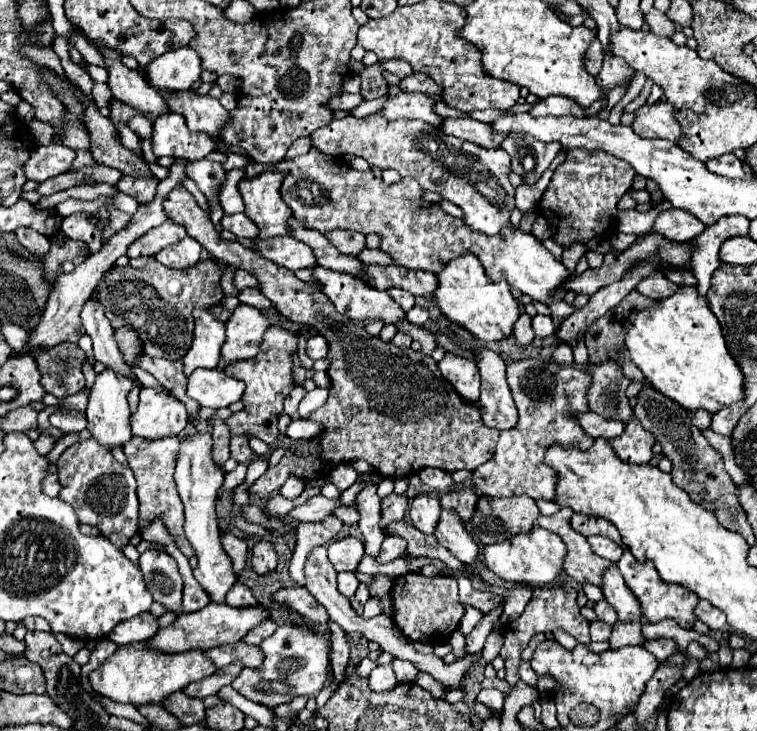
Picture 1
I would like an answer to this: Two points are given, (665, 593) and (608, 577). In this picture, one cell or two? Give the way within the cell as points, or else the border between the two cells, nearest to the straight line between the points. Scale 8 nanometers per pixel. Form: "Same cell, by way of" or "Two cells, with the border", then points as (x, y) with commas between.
Two cells, with the border (617, 563), (627, 586), (631, 589), (631, 592), (635, 593), (636, 599), (640, 602), (640, 607), (643, 609), (643, 621)

